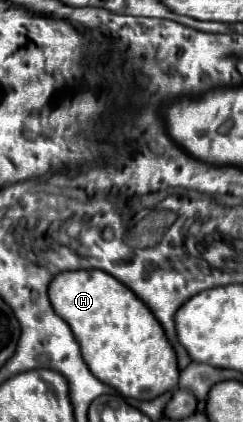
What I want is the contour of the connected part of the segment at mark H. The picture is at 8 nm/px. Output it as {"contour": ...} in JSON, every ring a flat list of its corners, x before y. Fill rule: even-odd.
{"contour":[[65,271,59,273,49,283,49,299,55,309,55,313,65,319,65,323,71,327,77,343,81,345,81,355,89,367,89,371,103,381,105,385,117,389,123,397,133,399,155,399,165,391,177,389,179,369,177,359,171,343,167,341,159,321,153,317,153,313,147,309,147,305,121,281,111,277,105,271]]}

